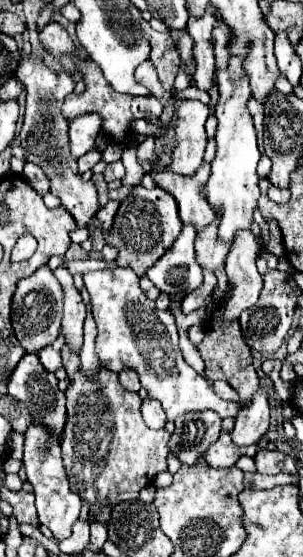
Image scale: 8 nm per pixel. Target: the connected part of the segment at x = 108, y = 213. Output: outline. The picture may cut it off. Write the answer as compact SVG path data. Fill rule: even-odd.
M109 200L109 202L98 211L98 214L96 214L96 217L101 222L103 231L110 230L117 208L119 208L119 202L117 202L117 200Z

